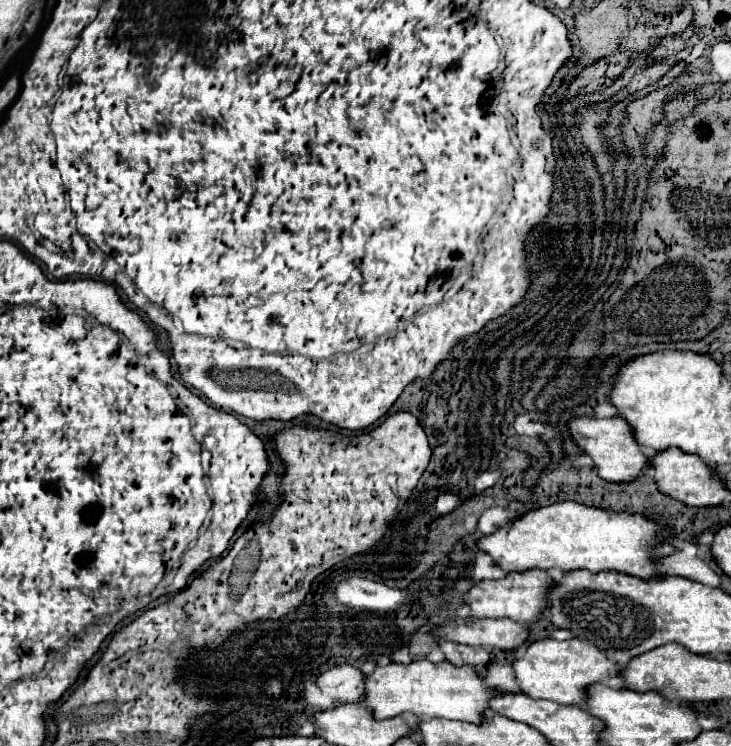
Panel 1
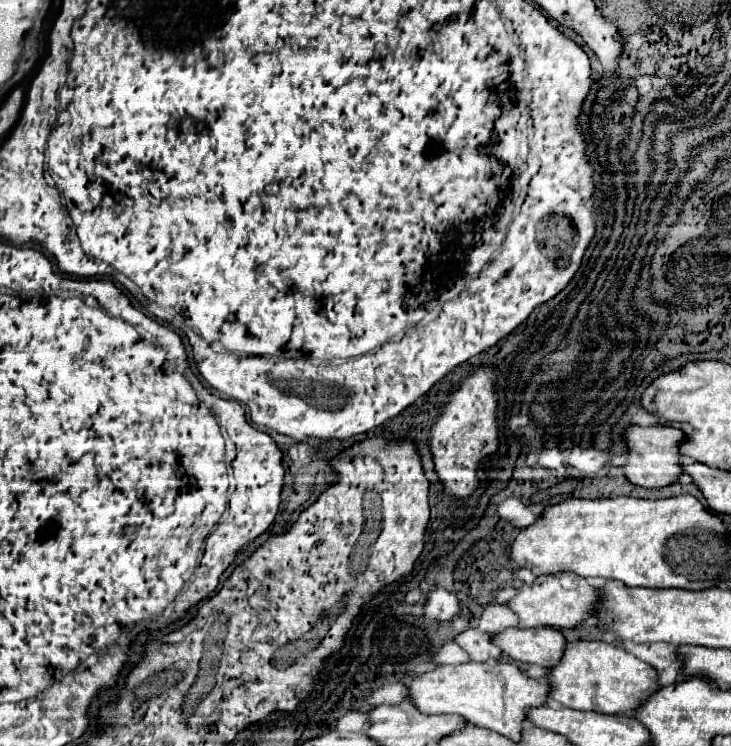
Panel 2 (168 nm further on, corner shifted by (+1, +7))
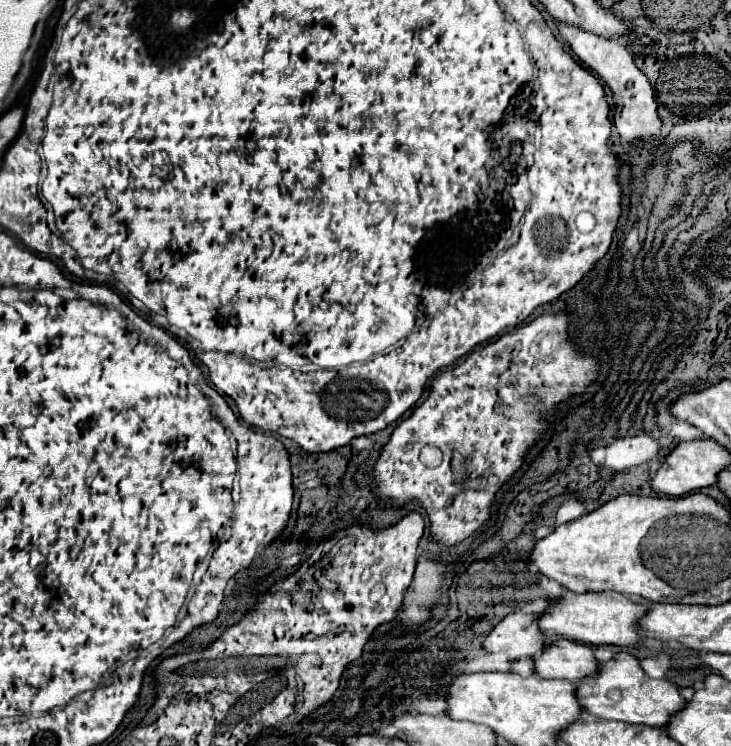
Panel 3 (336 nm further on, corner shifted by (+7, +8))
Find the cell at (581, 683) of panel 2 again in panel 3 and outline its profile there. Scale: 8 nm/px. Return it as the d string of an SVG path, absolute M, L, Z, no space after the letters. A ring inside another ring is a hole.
M626 650L614 654L614 658L608 662L598 662L596 674L580 680L576 698L580 708L596 718L618 720L626 724L646 724L656 728L666 726L670 714L684 706L684 698L678 694L676 684L670 684L668 680L654 680L644 674L638 658Z

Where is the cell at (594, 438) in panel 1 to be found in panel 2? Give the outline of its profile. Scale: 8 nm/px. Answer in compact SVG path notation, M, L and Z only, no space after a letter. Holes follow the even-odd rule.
M658 425L658 427L630 427L626 433L628 439L628 465L622 467L628 481L640 487L648 487L648 489L662 489L668 485L678 483L678 477L684 475L682 469L682 461L680 461L680 451L678 447L686 441L684 431L668 427L668 425Z

